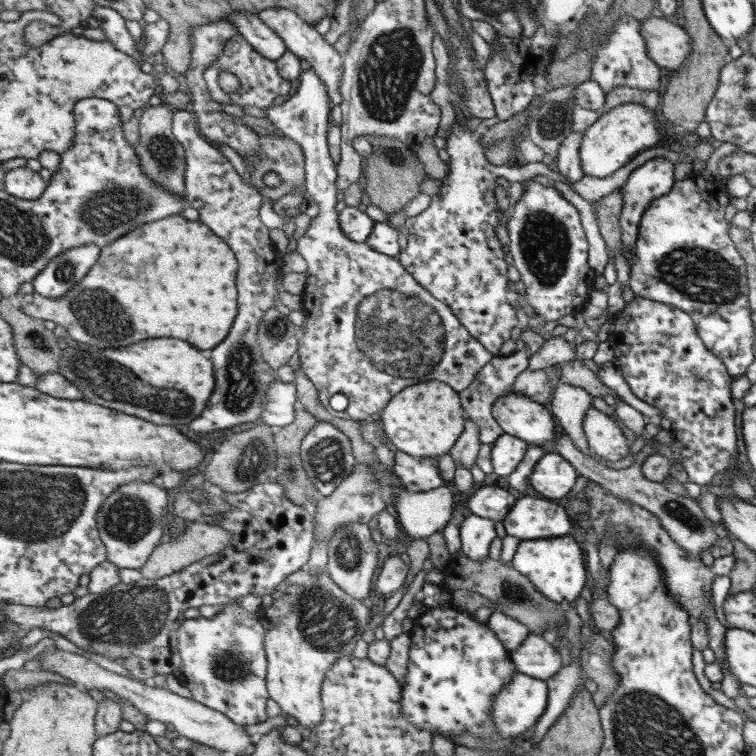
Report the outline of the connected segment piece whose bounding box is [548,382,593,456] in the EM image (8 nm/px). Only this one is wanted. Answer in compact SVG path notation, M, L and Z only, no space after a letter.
M561 382L548 405L561 429L573 437L573 444L587 456L593 455L584 429L586 414L592 407L591 397L584 388Z

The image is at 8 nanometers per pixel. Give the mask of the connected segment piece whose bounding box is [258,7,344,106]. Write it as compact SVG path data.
M272 7L261 11L258 14L261 20L269 26L283 41L289 51L294 52L297 56L305 59L316 70L316 73L325 82L329 89L329 98L335 106L343 104L343 93L341 85L344 75L344 54L340 54L315 30L314 26L308 24L306 20L298 15L295 11L287 8Z

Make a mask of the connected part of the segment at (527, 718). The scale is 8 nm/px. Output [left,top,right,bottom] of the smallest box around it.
[493,672,549,739]

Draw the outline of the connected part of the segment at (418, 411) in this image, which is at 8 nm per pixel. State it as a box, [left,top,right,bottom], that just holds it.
[377,381,466,460]

